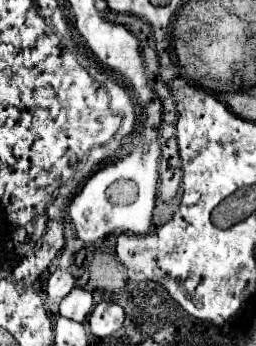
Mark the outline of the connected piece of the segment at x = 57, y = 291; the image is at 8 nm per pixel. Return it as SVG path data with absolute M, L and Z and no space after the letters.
M57 268L57 270L51 274L51 278L49 278L47 294L49 294L49 298L51 298L51 300L59 302L59 300L63 300L63 298L67 296L67 292L69 292L69 290L73 290L73 286L75 286L73 276L71 276L67 270Z

